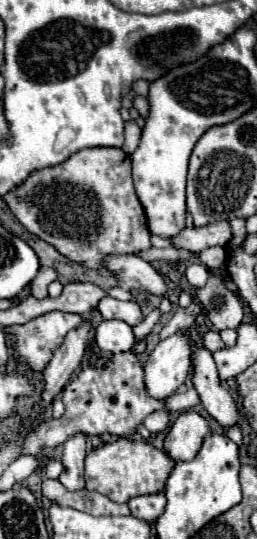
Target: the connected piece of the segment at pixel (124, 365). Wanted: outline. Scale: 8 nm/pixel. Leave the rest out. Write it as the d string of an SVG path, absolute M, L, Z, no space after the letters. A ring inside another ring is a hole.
M132 353L112 355L110 365L104 369L94 369L92 365L80 367L62 391L66 413L60 419L42 421L38 427L34 427L24 441L22 453L38 455L44 447L56 447L64 443L76 431L82 431L88 437L100 433L110 433L114 437L132 435L136 431L136 425L142 423L146 415L156 409L162 409L160 401L146 395L142 375L142 365Z

